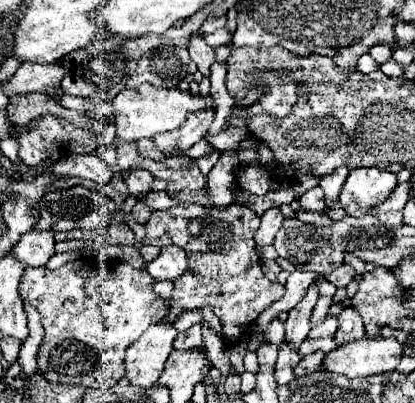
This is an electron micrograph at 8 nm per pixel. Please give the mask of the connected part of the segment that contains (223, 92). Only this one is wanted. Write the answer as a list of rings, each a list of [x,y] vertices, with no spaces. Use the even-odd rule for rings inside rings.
[[[223,62],[223,65],[225,65],[224,84],[223,80],[221,80],[220,85],[213,86],[212,84],[210,88],[210,94],[212,95],[216,105],[215,119],[208,129],[208,133],[211,135],[217,134],[224,130],[223,125],[235,103],[234,99],[231,97],[226,88],[227,62]]]

